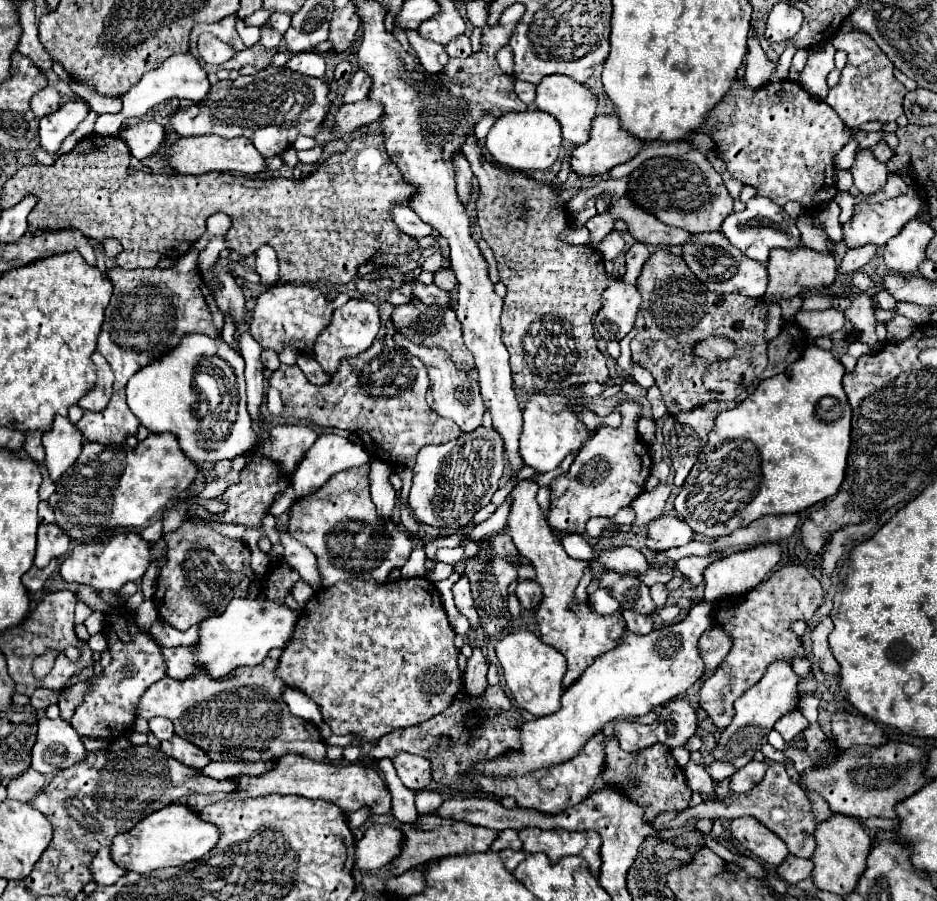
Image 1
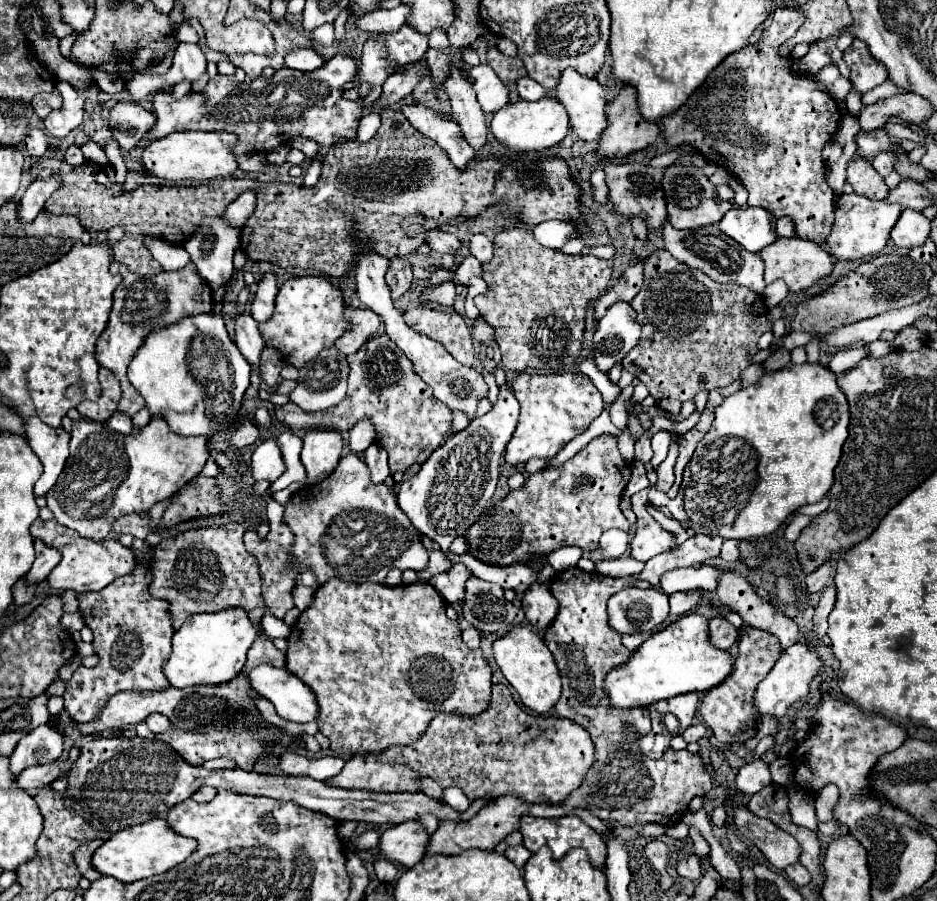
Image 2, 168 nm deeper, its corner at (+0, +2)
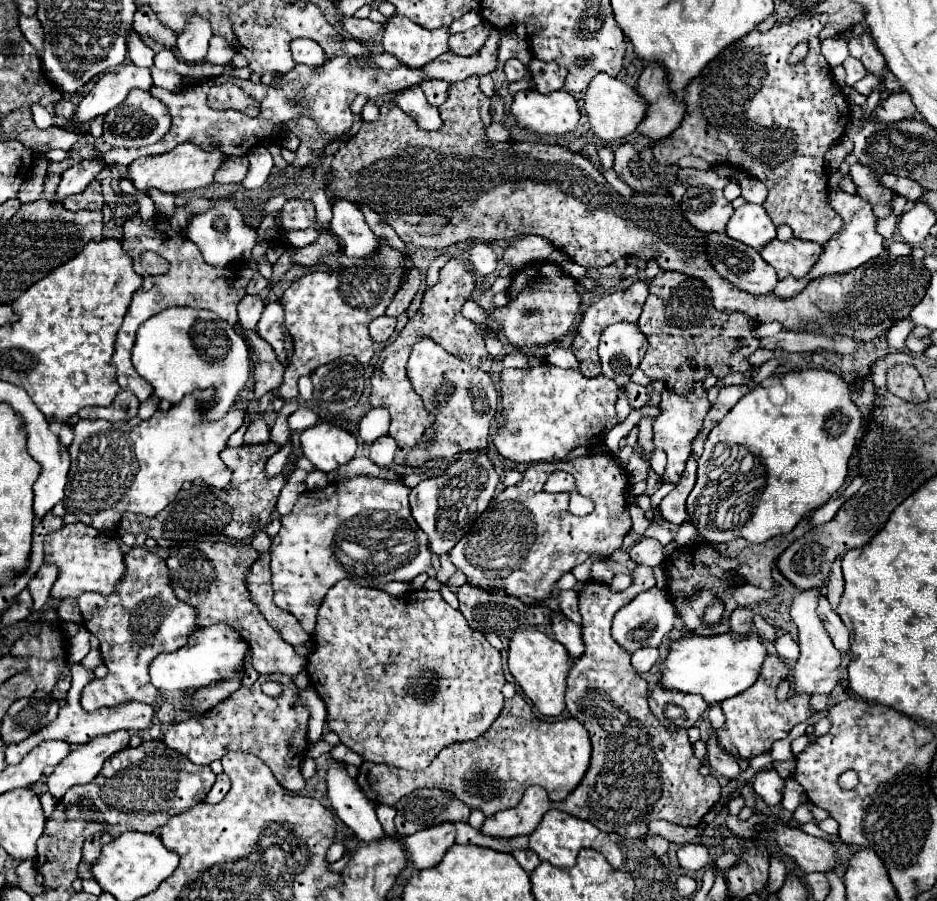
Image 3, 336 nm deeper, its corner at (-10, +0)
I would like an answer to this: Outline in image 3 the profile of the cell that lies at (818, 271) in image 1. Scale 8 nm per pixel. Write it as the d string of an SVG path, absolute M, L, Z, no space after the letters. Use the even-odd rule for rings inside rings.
M793 237L785 243L779 239L773 239L769 247L761 249L761 257L777 271L779 279L785 279L785 277L801 279L817 263L821 251L823 251L821 245Z

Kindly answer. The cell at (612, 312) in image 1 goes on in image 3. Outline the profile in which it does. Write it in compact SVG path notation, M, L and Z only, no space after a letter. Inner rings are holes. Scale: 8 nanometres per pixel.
M615 323L601 333L599 357L603 375L625 387L647 351L647 339L635 323Z

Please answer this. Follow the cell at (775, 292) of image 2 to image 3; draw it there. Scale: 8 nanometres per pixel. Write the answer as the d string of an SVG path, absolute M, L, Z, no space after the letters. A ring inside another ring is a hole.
M829 191L829 205L843 219L841 231L837 231L837 235L833 235L833 239L829 239L829 243L823 245L823 253L821 253L819 261L813 265L813 271L809 271L809 275L805 279L783 279L783 281L777 283L777 287L775 287L777 297L785 297L785 299L795 297L799 291L803 291L807 287L809 281L825 277L825 275L847 273L847 271L857 269L859 265L875 259L879 253L885 251L885 241L875 231L877 217L873 215L873 211L871 211L871 207L869 207L869 203L865 199L861 199L859 195L849 195L845 191Z

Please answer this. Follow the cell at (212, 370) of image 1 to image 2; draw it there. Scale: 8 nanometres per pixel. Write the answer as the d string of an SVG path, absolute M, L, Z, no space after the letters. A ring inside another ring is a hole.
M221 311L187 317L165 329L153 331L139 347L127 371L131 385L145 399L145 407L149 409L151 417L163 417L169 429L183 437L199 437L199 435L213 437L221 431L233 429L239 417L241 401L249 387L249 375L251 375L251 365L245 361L237 345L231 341Z

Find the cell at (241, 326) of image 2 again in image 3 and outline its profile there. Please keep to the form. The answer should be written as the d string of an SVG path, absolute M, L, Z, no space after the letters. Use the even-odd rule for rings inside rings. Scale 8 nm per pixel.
M245 295L241 299L241 303L237 305L237 313L239 313L239 323L245 327L245 329L255 329L257 327L257 321L263 313L263 299L259 295Z

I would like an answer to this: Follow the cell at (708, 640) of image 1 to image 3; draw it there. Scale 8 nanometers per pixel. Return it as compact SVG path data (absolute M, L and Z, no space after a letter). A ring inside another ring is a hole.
M737 607L731 615L731 631L733 633L751 633L753 629L753 609Z

